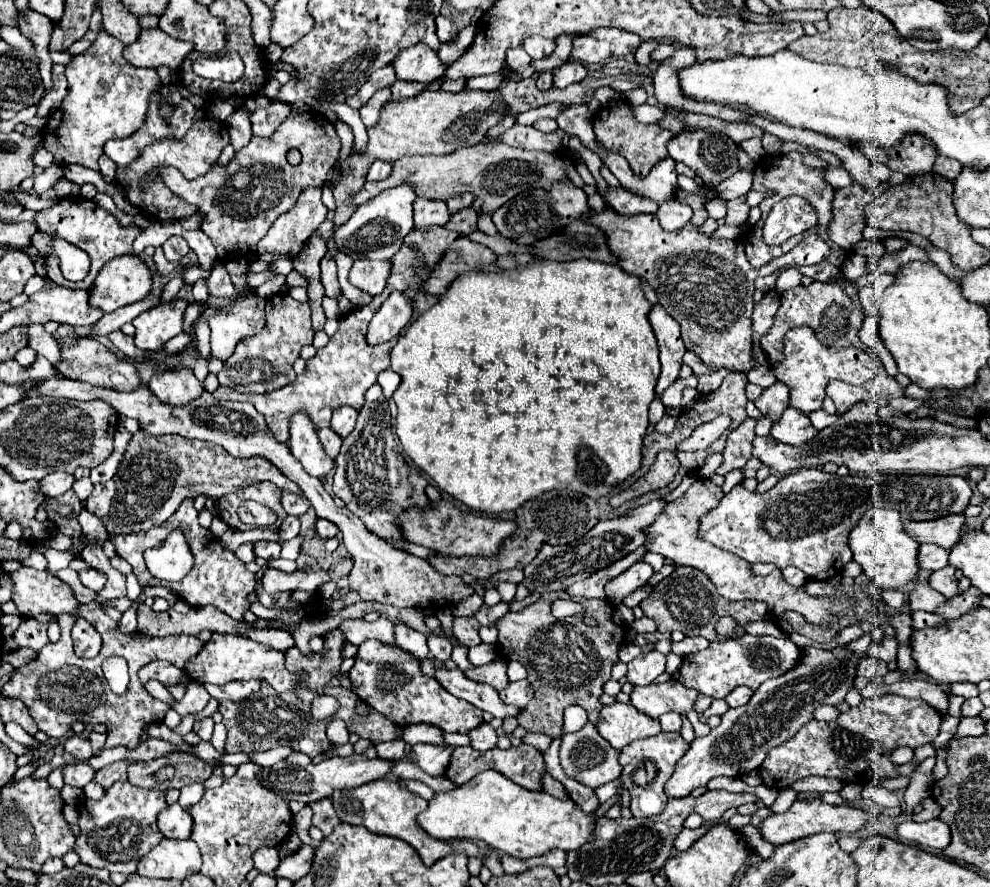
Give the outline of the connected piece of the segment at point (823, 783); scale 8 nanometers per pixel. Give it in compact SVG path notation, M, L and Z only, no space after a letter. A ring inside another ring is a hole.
M811 776L811 778L795 782L791 788L795 792L839 792L843 788L843 782L839 782L837 778Z

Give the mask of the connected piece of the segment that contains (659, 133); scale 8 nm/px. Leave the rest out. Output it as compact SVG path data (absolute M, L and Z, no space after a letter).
M611 104L607 108L601 108L593 120L593 128L595 128L597 140L601 140L609 152L625 156L631 170L637 176L647 176L657 162L669 156L665 144L667 140L671 140L673 134L667 130L661 130L655 124L639 124L631 114L629 104Z

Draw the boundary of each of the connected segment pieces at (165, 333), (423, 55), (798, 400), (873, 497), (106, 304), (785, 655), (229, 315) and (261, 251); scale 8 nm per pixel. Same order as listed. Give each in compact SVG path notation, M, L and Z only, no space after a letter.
M175 298L169 304L157 304L139 314L133 322L137 328L135 346L141 350L159 350L165 342L175 338L183 328L183 314L187 306L187 300Z
M417 44L403 50L403 54L395 58L393 66L399 80L423 82L423 84L441 78L447 70L447 66L439 60L439 54L425 44Z
M801 326L787 332L785 362L775 366L773 374L777 376L779 382L789 386L791 406L809 414L813 410L821 410L825 398L825 386L831 378L842 378L842 381L853 385L865 384L877 374L877 364L873 356L857 348L843 348L843 350L825 348L823 344L817 342L817 336L811 332L811 328Z
M801 468L793 474L783 476L767 494L753 494L737 484L731 492L723 496L719 506L711 510L701 522L701 538L711 540L721 550L733 552L743 560L755 562L771 562L777 568L797 566L801 568L809 580L829 580L841 574L843 566L853 560L849 548L849 532L857 526L857 522L865 516L867 510L875 506L899 510L903 504L903 520L905 522L923 522L935 520L947 514L961 514L971 498L971 488L963 476L897 476L897 474L849 474L837 476L829 474L823 468Z
M119 256L107 262L95 278L95 286L91 288L91 306L99 306L103 312L113 312L147 298L151 286L153 272L139 256Z
M739 636L729 640L711 642L707 650L689 654L683 658L679 670L671 674L673 680L681 682L687 688L695 688L701 694L713 696L713 698L725 698L733 688L737 686L749 686L751 690L757 690L765 680L775 678L783 672L787 672L795 662L799 660L801 648L795 646L789 638L773 638L773 636Z
M247 296L233 306L221 308L221 314L209 318L211 354L219 360L227 360L241 340L259 334L263 326L265 300L259 296Z
M307 188L307 190L303 190L303 194L299 196L299 202L287 214L281 214L273 222L273 226L269 228L265 238L259 242L257 258L265 260L265 262L275 262L281 256L287 256L291 260L297 258L299 252L303 250L305 242L309 240L309 236L315 232L315 228L327 218L327 212L329 212L327 206L321 202L321 188Z

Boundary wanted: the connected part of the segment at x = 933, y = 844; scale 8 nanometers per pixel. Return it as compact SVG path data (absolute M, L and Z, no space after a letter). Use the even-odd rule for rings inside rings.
M907 820L897 826L897 834L901 842L907 842L927 852L941 852L951 842L949 828L941 820L929 820L923 824Z

